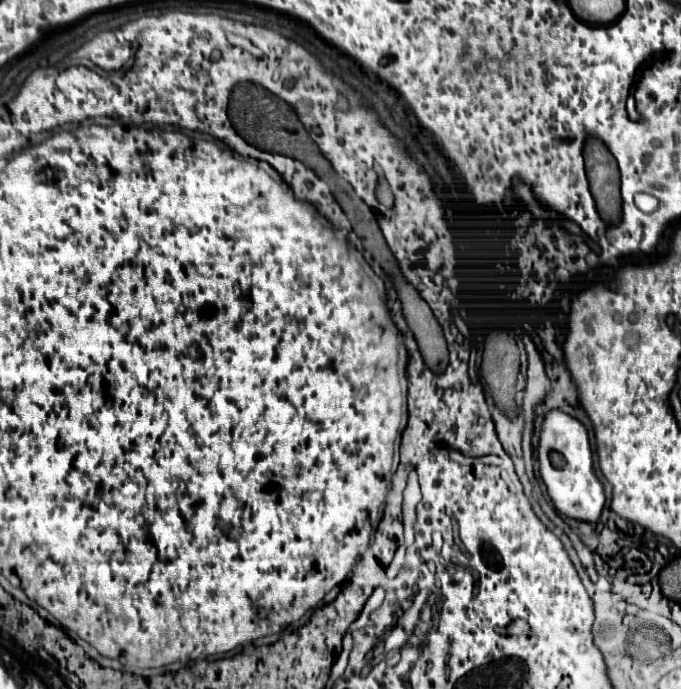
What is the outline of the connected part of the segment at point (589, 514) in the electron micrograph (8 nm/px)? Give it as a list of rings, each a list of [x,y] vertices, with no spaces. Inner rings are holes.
[[[551,409],[541,425],[537,459],[539,459],[539,475],[547,485],[547,493],[555,509],[569,519],[595,523],[603,511],[605,493],[603,485],[599,483],[593,471],[593,453],[585,425],[559,409]]]

